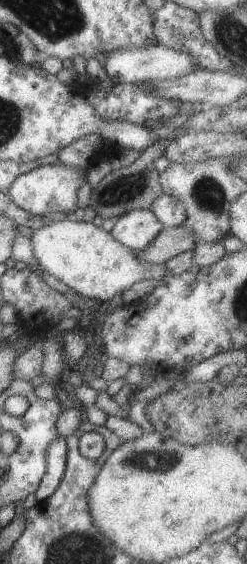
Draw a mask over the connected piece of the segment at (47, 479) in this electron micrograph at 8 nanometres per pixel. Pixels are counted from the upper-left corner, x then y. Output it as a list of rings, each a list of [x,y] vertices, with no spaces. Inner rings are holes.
[[[57,436],[47,447],[47,473],[36,491],[36,501],[47,499],[59,487],[66,470],[68,445],[65,436]]]

